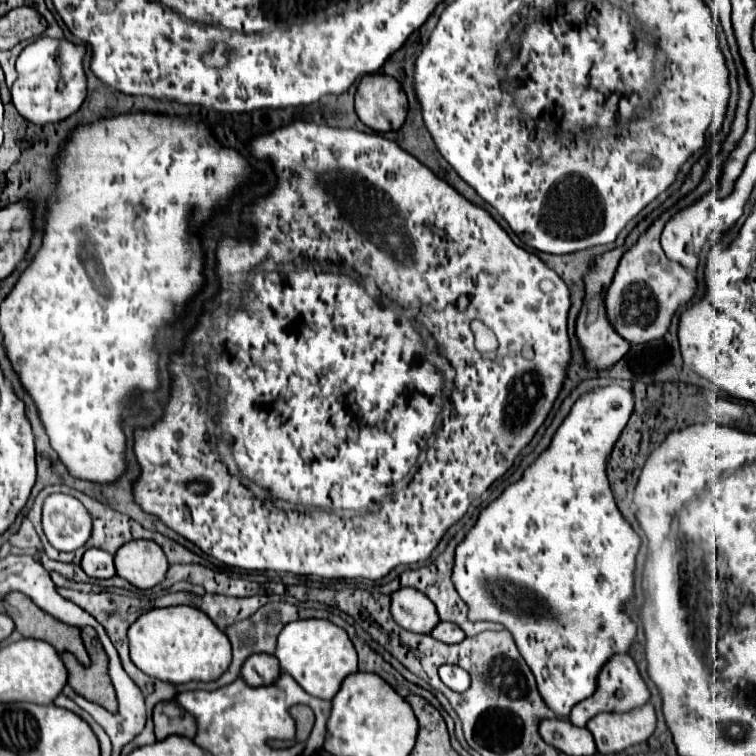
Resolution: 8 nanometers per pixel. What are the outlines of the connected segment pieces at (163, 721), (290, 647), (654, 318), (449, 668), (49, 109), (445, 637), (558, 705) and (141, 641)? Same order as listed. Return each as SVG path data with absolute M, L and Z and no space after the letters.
M169 701L157 703L153 709L153 723L155 723L155 735L157 739L165 739L169 735L183 735L193 739L195 731L197 731L197 723L195 717L191 713L187 713L181 705L175 703L175 713L167 711Z
M303 619L287 623L279 633L275 657L285 673L289 673L309 695L319 699L333 699L343 679L357 671L357 653L347 631L327 619Z
M677 207L665 211L651 227L637 239L637 243L627 249L619 261L615 277L605 293L605 311L611 327L631 345L647 343L659 339L667 333L673 313L687 303L695 293L695 277L685 271L679 263L669 261L661 249L659 235L667 219L677 211Z
M441 665L439 667L441 681L453 691L467 691L469 689L469 673L457 665Z
M41 37L29 43L17 57L17 81L11 87L17 111L31 123L55 123L75 113L87 97L87 77L83 71L85 47L67 39Z
M439 623L431 635L443 643L461 643L465 639L465 633L461 627L457 627L455 623Z
M609 385L605 389L595 389L583 397L579 397L575 401L575 405L571 407L569 415L565 417L565 421L559 425L559 429L555 431L551 445L525 469L523 477L509 485L491 505L487 505L477 523L471 527L471 531L465 535L465 539L457 545L455 549L455 559L453 559L453 571L451 571L451 581L457 589L457 593L461 595L461 599L467 603L469 607L469 619L471 621L495 621L501 623L515 639L515 645L521 653L521 657L525 659L525 663L529 665L529 669L535 675L539 693L543 697L543 701L547 703L547 707L557 715L557 717L567 717L573 709L573 705L577 705L579 701L591 697L591 693L595 691L595 675L599 673L601 665L607 663L607 659L615 653L627 653L629 645L635 639L635 623L625 615L623 605L625 601L629 601L633 597L633 571L635 571L635 555L639 551L639 535L631 529L631 525L625 521L625 517L619 513L613 493L609 489L609 481L607 481L607 459L613 451L613 445L617 443L623 427L627 425L629 417L633 411L633 393L629 389L623 389L619 385Z
M189 605L151 609L129 627L131 661L151 677L167 683L213 681L219 679L231 663L231 643L217 625L199 609Z

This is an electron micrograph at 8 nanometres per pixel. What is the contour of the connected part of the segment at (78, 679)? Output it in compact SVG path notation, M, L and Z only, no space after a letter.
M83 627L81 629L83 643L87 647L87 653L91 657L91 667L79 665L73 653L63 653L61 659L69 671L69 685L73 687L75 693L85 697L87 701L93 701L107 711L115 713L117 711L117 699L115 699L115 689L107 673L107 653L97 639L97 633L93 627Z

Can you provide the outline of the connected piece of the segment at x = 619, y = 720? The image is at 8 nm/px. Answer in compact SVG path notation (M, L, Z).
M645 703L627 713L599 713L587 723L587 729L595 737L597 751L605 755L647 741L655 731L655 723L653 705Z

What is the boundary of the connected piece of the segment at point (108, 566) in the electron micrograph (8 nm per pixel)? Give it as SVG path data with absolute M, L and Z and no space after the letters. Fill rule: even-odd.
M87 549L81 559L81 569L95 579L109 579L115 575L113 567L113 555L99 551L99 549Z

